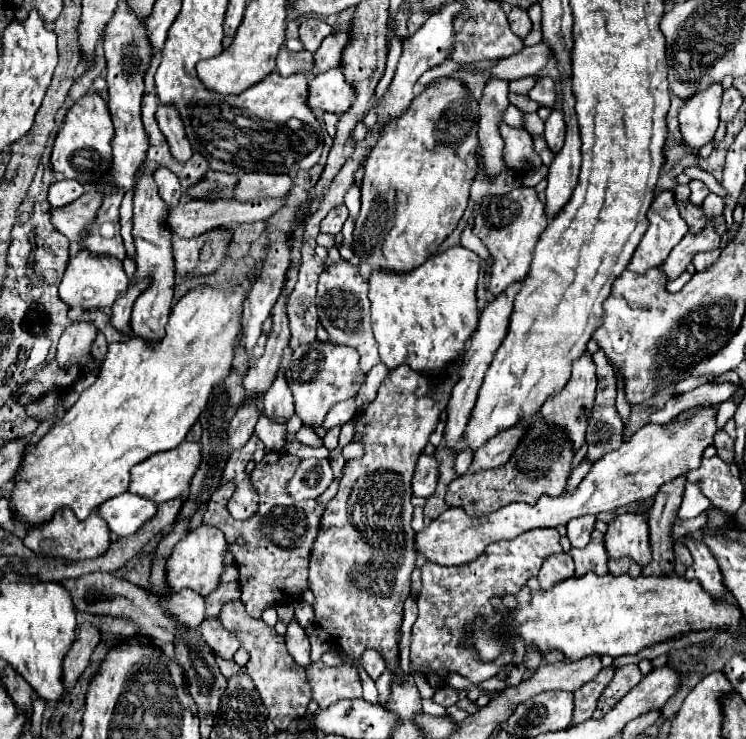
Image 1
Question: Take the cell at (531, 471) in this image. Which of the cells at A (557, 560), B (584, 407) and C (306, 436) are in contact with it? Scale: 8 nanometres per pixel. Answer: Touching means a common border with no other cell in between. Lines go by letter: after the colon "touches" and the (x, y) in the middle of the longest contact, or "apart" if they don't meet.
A: apart
B: touches (563, 429)
C: apart

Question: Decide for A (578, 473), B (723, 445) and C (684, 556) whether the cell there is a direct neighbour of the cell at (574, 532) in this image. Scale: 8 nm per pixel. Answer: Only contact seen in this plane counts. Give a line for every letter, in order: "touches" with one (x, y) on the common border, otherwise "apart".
A: apart
B: apart
C: apart

